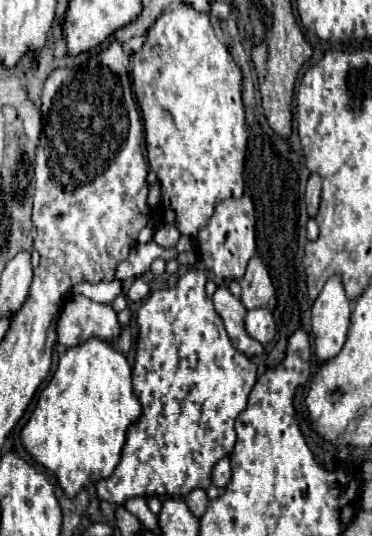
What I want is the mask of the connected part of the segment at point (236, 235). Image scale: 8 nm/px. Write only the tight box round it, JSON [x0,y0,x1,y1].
[196,195,256,279]

